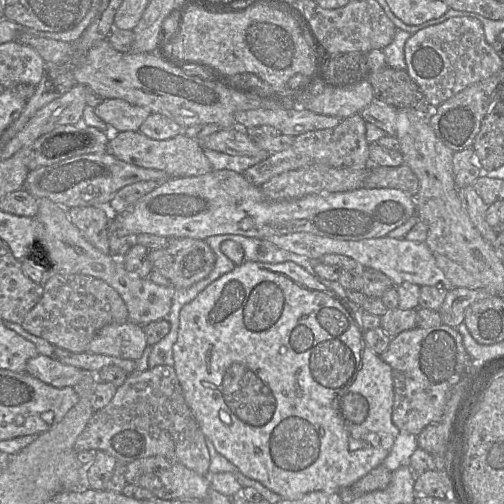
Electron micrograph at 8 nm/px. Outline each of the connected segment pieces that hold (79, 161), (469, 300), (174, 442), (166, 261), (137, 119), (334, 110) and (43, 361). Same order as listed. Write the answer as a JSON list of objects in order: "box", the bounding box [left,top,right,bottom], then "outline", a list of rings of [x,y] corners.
[{"box":[24,152,171,209],"outline":[[[110,152],[76,156],[51,166],[39,167],[27,173],[24,189],[35,198],[47,198],[65,209],[73,207],[106,207],[117,191],[141,181],[163,184],[171,177],[164,171],[138,167],[119,160]]]},{"box":[438,287,492,327],"outline":[[[454,287],[448,291],[447,296],[438,310],[442,323],[451,327],[457,327],[464,322],[466,309],[474,302],[492,296],[484,288]]]},{"box":[75,365,210,476],"outline":[[[159,365],[154,368],[145,370],[141,373],[134,372],[130,374],[125,382],[117,387],[117,391],[110,401],[108,405],[106,405],[104,408],[95,411],[93,416],[91,417],[90,421],[88,422],[87,426],[83,430],[83,432],[79,435],[75,442],[75,450],[76,452],[81,452],[84,450],[92,450],[92,451],[103,451],[111,456],[113,456],[118,463],[123,463],[123,464],[129,464],[137,459],[141,458],[147,458],[151,456],[163,456],[165,458],[168,458],[172,461],[176,461],[188,469],[196,472],[197,474],[201,476],[208,476],[209,474],[209,467],[210,467],[210,454],[209,450],[206,445],[206,437],[204,436],[203,432],[201,431],[196,419],[194,418],[194,415],[189,408],[185,398],[184,394],[181,388],[181,385],[179,383],[179,380],[176,376],[176,372],[173,368],[173,366],[168,366],[168,365]]]},{"box":[150,238,216,289],"outline":[[[184,238],[170,239],[167,247],[150,250],[153,270],[169,280],[173,288],[186,289],[205,279],[215,266],[216,256],[205,240]]]},{"box":[95,99,151,132],"outline":[[[104,99],[95,109],[95,114],[118,132],[139,131],[142,123],[151,114],[143,107],[122,99]]]},{"box":[303,79,373,119],"outline":[[[363,79],[349,86],[328,86],[303,106],[318,114],[345,119],[360,114],[373,101],[373,87],[368,79]]]},{"box":[25,354,90,388],"outline":[[[39,354],[27,361],[25,373],[53,387],[63,388],[76,386],[85,377],[85,373],[90,372],[64,364],[55,357]]]}]

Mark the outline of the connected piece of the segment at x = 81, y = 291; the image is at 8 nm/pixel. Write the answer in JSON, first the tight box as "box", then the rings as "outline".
{"box":[21,270,129,353],"outline":[[[48,270],[43,286],[40,301],[26,315],[21,326],[55,347],[74,353],[87,352],[90,342],[103,327],[129,321],[125,302],[101,279],[84,274],[50,274]]]}

